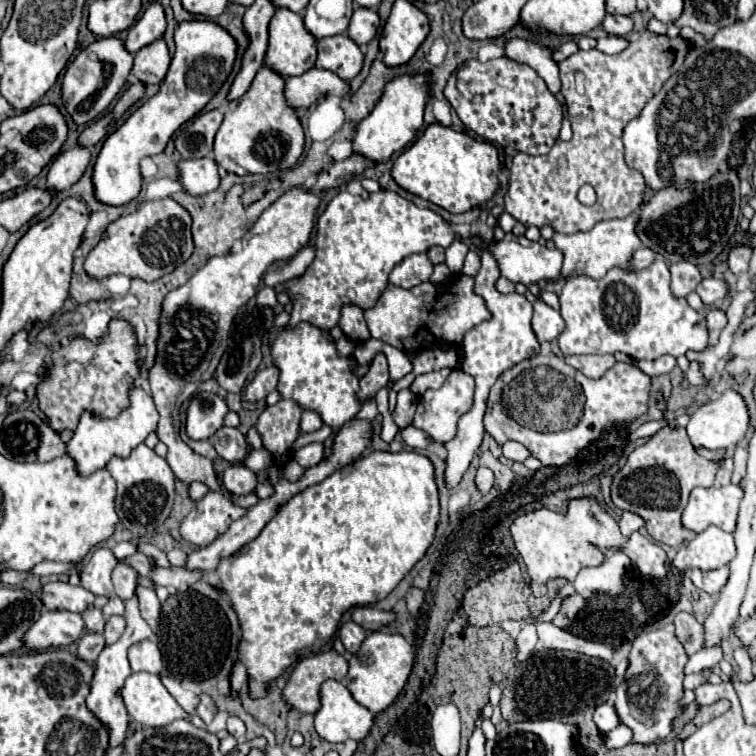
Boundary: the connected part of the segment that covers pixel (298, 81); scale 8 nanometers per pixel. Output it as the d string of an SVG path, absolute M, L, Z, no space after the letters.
M310 68L300 76L290 76L284 88L288 104L298 112L308 110L316 100L324 96L346 96L348 92L350 84L324 68Z

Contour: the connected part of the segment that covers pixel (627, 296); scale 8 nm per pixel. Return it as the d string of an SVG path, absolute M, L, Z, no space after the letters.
M656 258L642 272L612 268L596 282L588 276L568 278L560 294L560 314L566 322L564 332L558 336L562 354L624 352L636 360L656 360L664 354L676 358L708 344L704 316L692 310L686 298L672 296L668 264L662 258Z

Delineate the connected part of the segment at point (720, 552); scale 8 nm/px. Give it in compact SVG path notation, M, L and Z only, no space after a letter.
M708 526L692 542L686 544L684 562L688 568L714 570L726 566L736 556L736 546L730 532Z

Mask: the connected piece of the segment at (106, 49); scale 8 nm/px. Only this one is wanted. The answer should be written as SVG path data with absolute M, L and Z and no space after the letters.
M110 36L98 38L90 46L86 46L68 66L62 80L62 100L68 116L76 120L76 124L90 124L100 112L104 112L110 102L118 96L122 86L126 84L132 72L134 54L124 48L124 40Z

